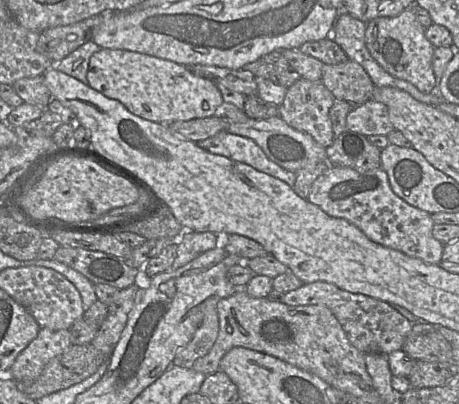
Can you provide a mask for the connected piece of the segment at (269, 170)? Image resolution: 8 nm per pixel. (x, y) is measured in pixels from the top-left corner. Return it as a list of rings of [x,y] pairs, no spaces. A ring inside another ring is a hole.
[[[221,131],[197,144],[210,153],[250,165],[258,171],[284,181],[292,188],[295,184],[295,172],[288,171],[271,161],[261,147],[250,138]]]

